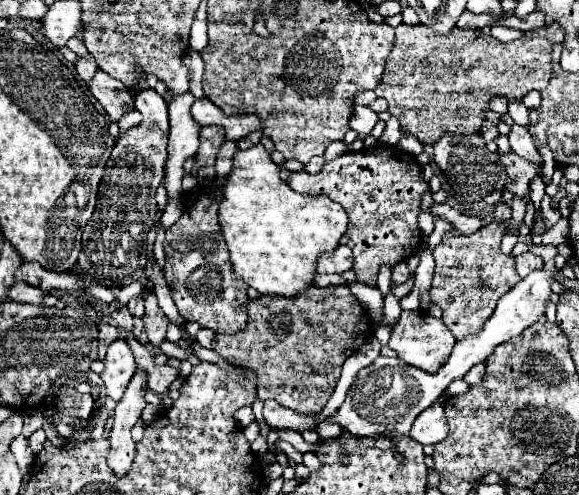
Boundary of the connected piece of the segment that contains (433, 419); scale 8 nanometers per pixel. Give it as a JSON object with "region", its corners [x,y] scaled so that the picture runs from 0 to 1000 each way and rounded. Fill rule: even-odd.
{"region":[[[758,804],[748,820],[731,828],[724,844],[717,844],[706,881],[734,901],[734,897],[755,897],[769,889],[772,873],[775,873],[775,861],[765,832],[765,808]]]}

